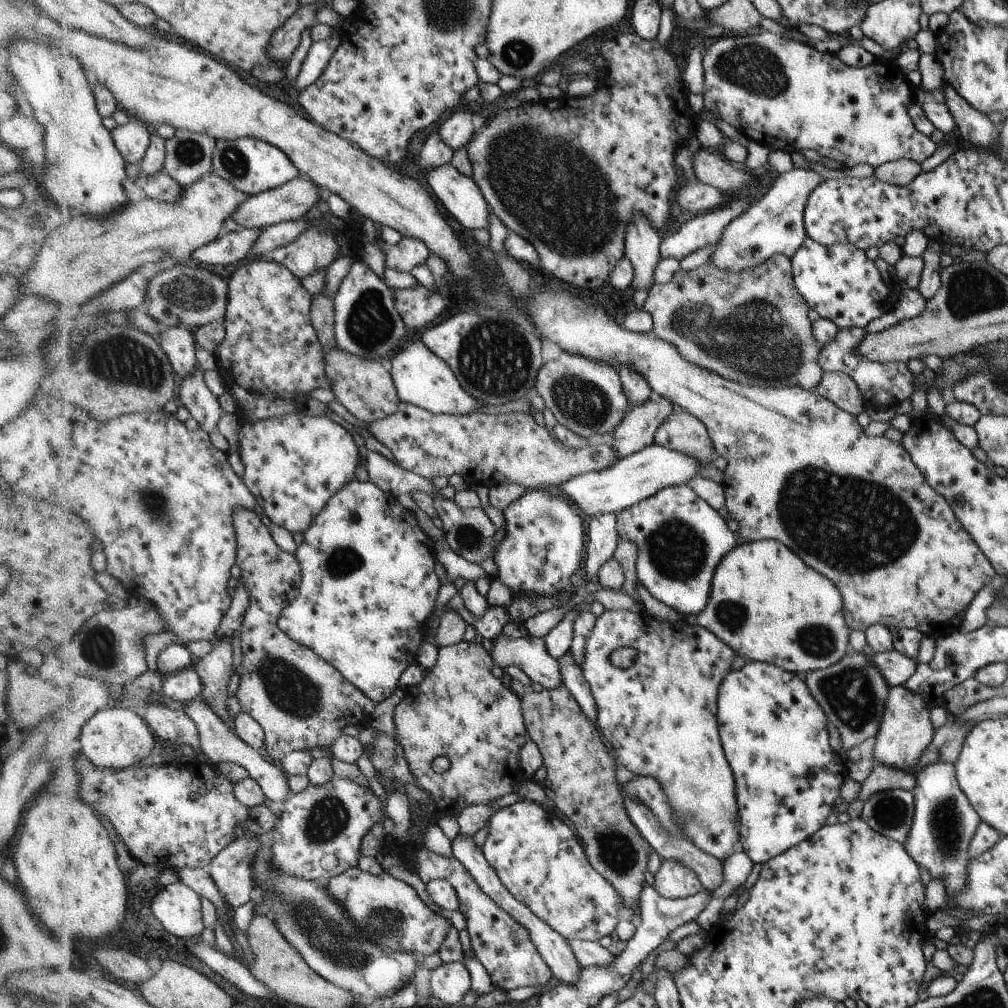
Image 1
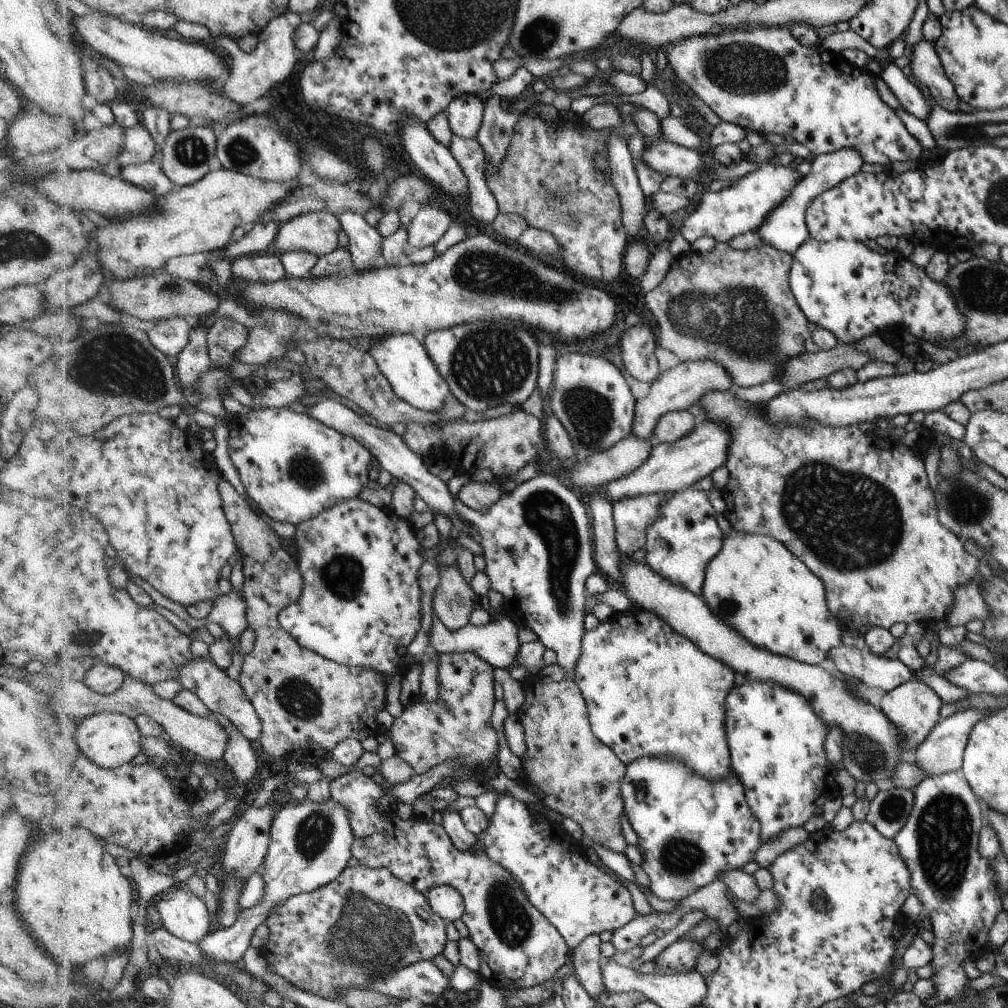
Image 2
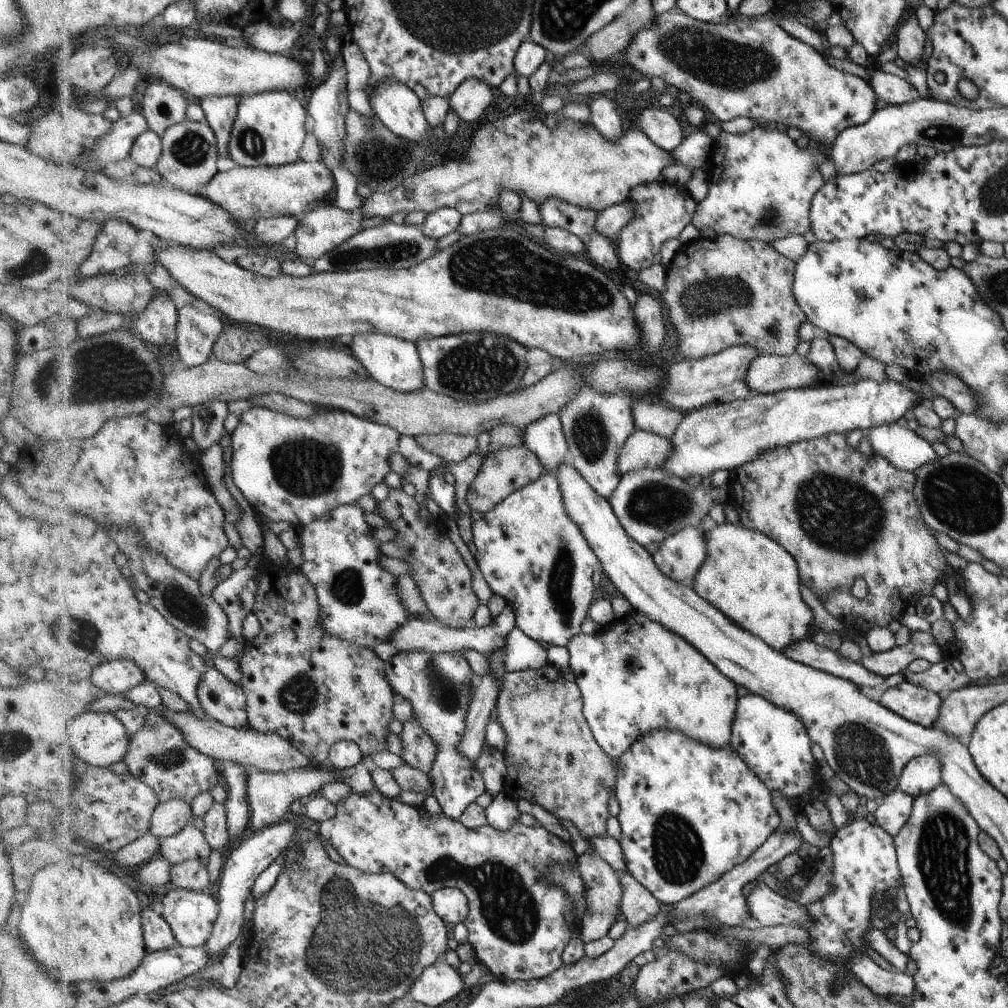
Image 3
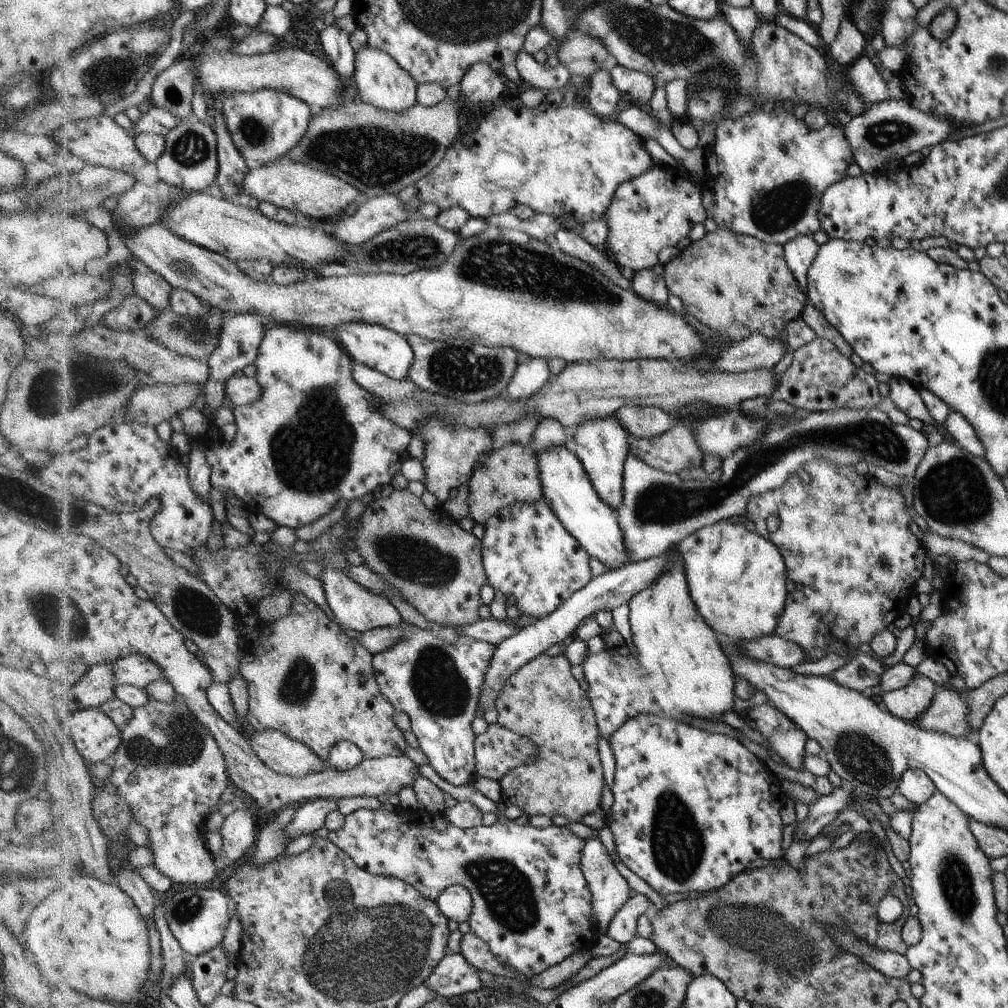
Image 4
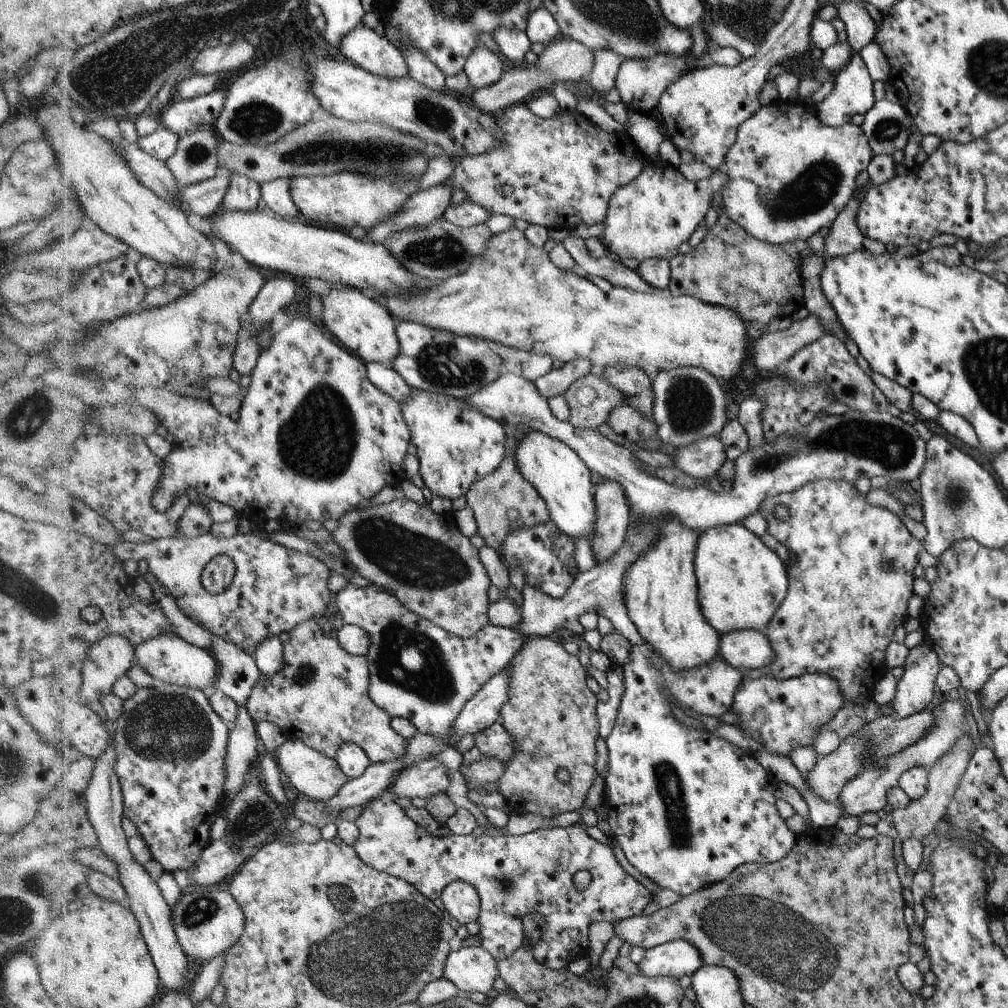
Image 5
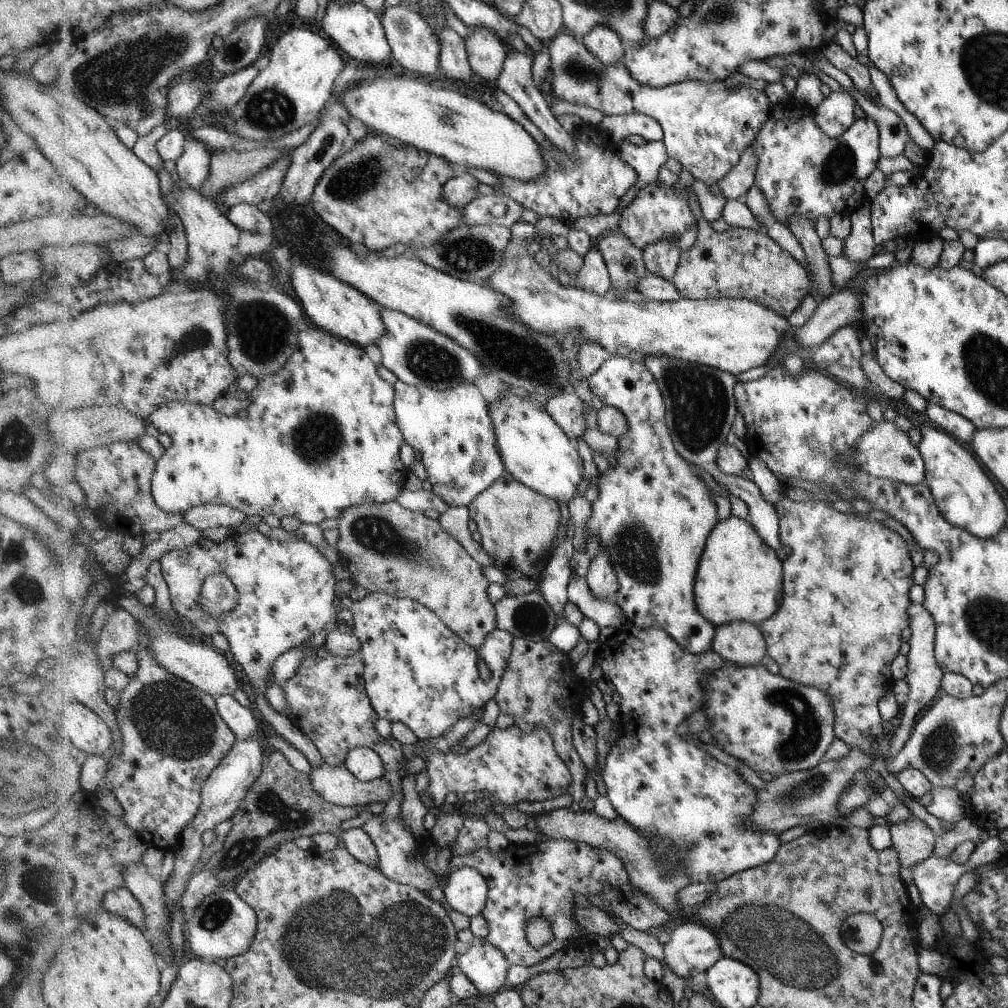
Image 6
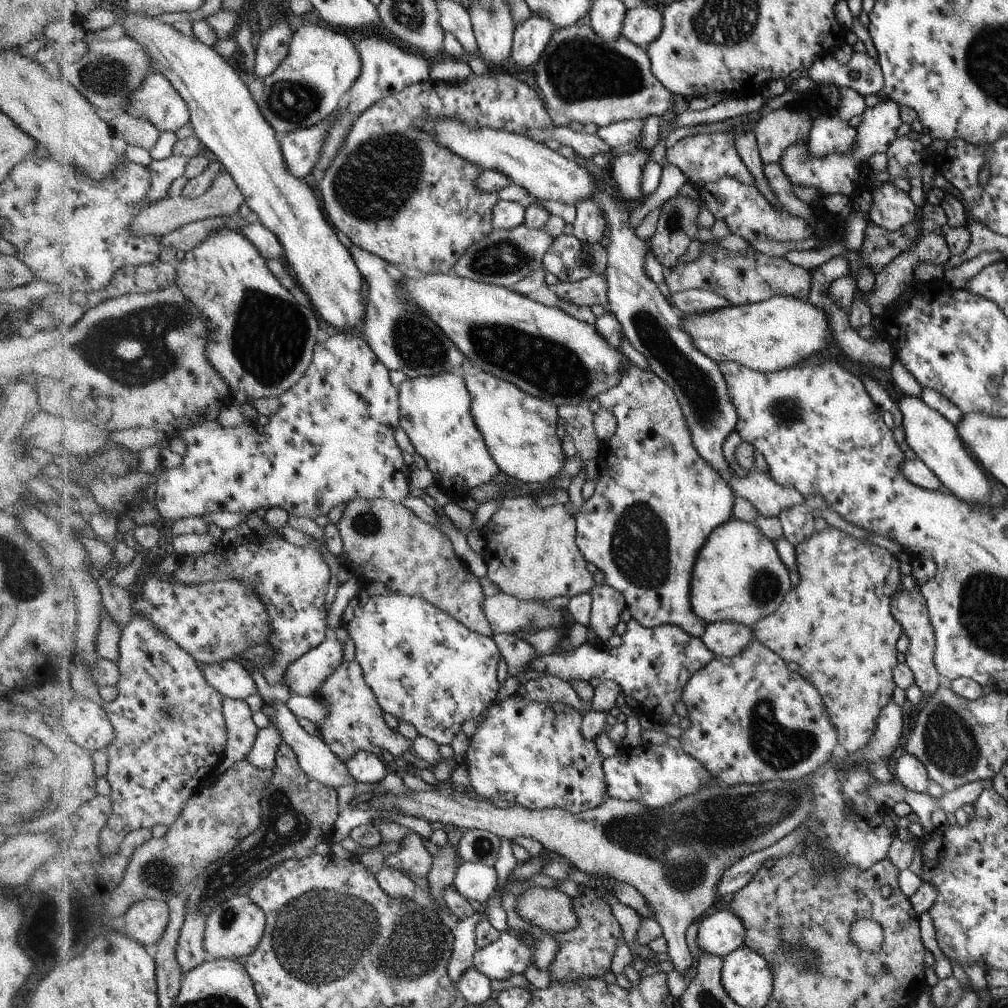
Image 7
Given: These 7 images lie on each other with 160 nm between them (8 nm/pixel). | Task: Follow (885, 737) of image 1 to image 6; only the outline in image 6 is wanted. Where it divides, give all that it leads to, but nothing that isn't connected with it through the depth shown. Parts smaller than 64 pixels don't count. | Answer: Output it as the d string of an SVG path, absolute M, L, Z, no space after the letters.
M912 604L908 606L908 618L912 618L911 637L909 639L910 650L907 654L907 667L906 678L904 680L908 683L910 692L906 698L903 699L902 705L904 711L902 718L900 718L900 726L897 728L892 743L888 746L885 758L894 758L908 741L913 726L917 722L916 715L923 709L929 707L934 702L934 697L938 694L938 690L942 687L943 669L935 657L935 619L924 605Z

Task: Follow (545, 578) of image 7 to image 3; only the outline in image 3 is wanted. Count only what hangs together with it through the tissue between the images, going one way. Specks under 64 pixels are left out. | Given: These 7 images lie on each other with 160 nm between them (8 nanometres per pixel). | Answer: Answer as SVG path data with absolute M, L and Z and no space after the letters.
M526 445L490 450L485 456L476 478L469 486L466 495L468 504L472 510L486 514L513 492L520 491L530 483L537 481L544 472L546 469L538 457L527 449Z

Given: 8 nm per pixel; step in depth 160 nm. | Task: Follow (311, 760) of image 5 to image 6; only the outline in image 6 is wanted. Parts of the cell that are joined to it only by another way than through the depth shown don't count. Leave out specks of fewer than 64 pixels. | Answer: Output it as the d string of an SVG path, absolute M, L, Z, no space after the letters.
M325 761L321 766L312 765L308 780L312 788L330 804L342 807L370 806L376 802L385 804L392 796L389 782L381 778L363 782L355 778L342 764L330 766Z

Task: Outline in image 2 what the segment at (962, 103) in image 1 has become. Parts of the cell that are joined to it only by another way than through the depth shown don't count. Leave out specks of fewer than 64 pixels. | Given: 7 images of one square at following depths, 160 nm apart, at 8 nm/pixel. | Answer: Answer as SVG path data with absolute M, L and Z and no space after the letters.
M923 38L911 50L909 66L913 77L919 81L918 84L926 87L940 106L951 111L960 111L958 109L960 100L957 97L955 85L947 77L935 45Z

